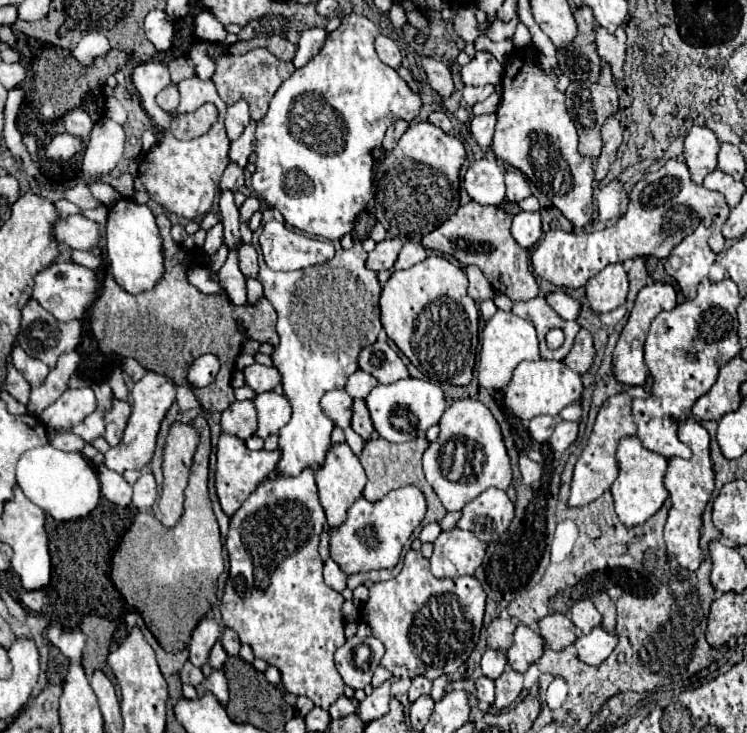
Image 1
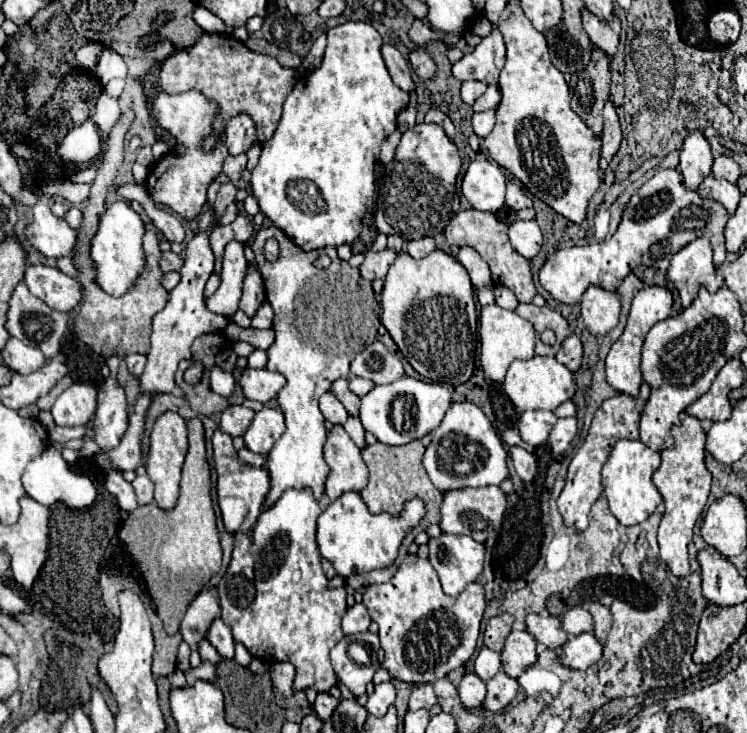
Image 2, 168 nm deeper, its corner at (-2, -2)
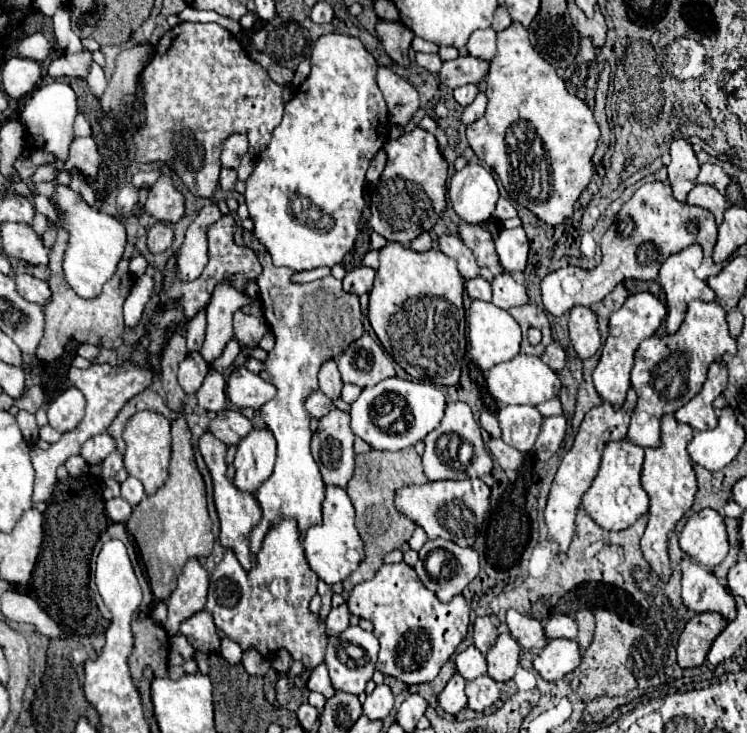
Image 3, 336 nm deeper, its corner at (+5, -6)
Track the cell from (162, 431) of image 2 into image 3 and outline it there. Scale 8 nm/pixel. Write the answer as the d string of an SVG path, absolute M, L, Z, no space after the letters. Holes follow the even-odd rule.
M137 411L125 425L123 429L123 441L125 441L125 455L123 455L123 463L125 463L125 471L133 477L137 477L147 495L153 495L153 491L157 491L167 475L169 475L169 459L171 459L171 435L169 435L169 419L165 419L159 413L153 411Z

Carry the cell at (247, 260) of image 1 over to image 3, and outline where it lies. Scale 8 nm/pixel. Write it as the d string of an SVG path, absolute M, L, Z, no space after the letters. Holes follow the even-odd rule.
M241 311L235 313L233 327L235 327L235 339L239 341L241 347L257 347L261 337L267 333L267 323L263 319L245 315Z

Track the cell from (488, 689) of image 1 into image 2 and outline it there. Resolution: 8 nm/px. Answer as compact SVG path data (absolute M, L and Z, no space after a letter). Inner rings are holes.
M468 673L468 675L464 675L462 683L458 685L458 693L460 693L460 701L466 709L480 707L486 699L486 683L476 673Z

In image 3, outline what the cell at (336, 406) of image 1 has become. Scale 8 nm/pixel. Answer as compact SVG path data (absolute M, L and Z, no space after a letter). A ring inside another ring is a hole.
M313 391L313 393L305 399L305 409L307 409L309 415L315 417L315 419L325 417L333 407L335 407L333 401L331 401L325 393L321 393L321 391Z

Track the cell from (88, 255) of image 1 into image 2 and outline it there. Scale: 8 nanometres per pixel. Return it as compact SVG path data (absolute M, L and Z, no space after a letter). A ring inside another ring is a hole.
M68 255L68 257L60 257L58 259L58 269L60 271L64 271L66 275L72 275L72 277L78 277L78 269L76 269L76 265L74 265L74 259Z

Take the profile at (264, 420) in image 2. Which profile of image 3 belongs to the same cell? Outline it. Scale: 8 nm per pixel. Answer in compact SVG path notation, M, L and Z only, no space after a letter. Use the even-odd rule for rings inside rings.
M253 429L237 445L233 485L243 493L257 493L257 489L269 479L275 465L275 439L267 429Z

